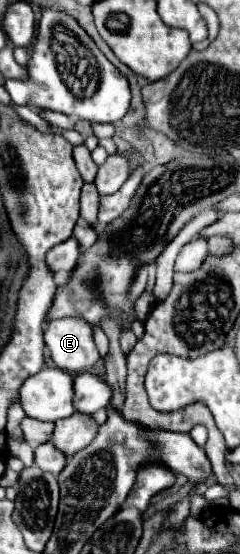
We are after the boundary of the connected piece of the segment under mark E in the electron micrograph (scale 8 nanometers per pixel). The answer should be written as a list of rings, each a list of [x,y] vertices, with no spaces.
[[[51,319],[43,331],[45,347],[55,367],[67,373],[83,373],[99,361],[91,325],[85,319]]]

